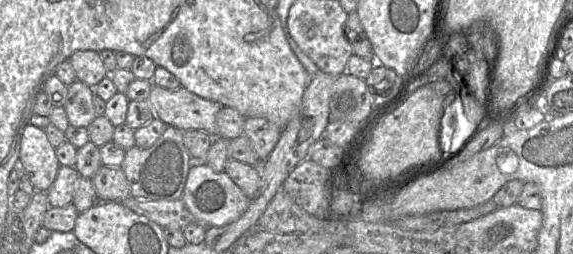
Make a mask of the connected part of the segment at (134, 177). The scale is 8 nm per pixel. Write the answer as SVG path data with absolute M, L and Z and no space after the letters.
M167 126L164 133L149 148L134 146L126 151L121 169L126 175L134 198L169 201L181 199L191 168L183 132L177 127Z

